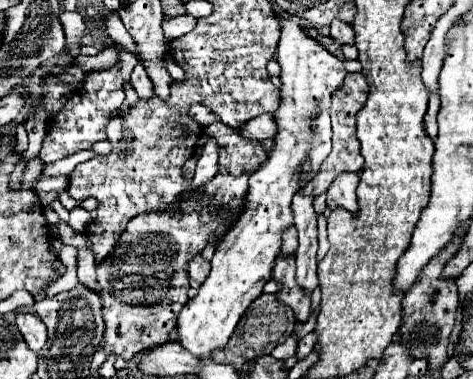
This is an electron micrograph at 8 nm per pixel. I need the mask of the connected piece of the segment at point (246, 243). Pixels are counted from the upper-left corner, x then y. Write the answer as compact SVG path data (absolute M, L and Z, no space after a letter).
M278 17L278 23L282 37L276 59L282 67L282 101L274 113L278 123L276 145L268 151L266 163L250 177L244 215L240 215L234 229L228 231L226 239L220 239L210 261L210 275L200 285L198 295L190 299L176 317L180 345L202 361L210 359L214 349L226 347L240 317L262 293L264 283L270 279L274 259L280 253L282 231L294 223L290 201L296 191L316 177L322 161L330 153L330 95L342 85L346 69L342 61L320 41L312 39L304 27L286 17Z

